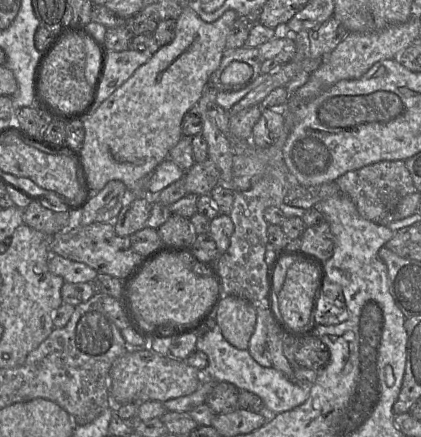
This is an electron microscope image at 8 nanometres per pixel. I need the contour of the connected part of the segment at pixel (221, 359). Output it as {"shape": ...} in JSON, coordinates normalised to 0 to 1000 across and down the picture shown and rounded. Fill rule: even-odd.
{"shape":[[[504,751],[470,769],[466,801],[485,805],[494,817],[494,838],[485,851],[487,865],[504,865],[515,874],[544,874],[568,890],[613,904],[627,920],[634,947],[694,938],[720,924],[734,906],[736,886],[708,879],[648,838],[620,838],[599,819],[587,799],[565,799],[551,792],[530,771],[520,751]]]}

